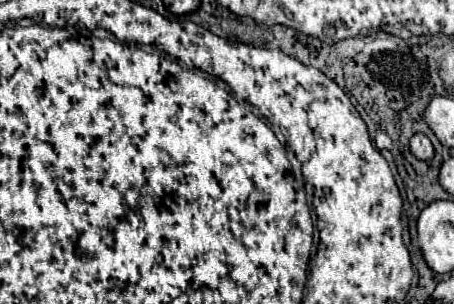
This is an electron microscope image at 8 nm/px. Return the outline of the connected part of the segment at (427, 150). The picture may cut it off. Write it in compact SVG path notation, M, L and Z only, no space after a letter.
M415 134L411 138L411 152L419 158L419 160L431 160L433 158L433 144L425 134Z

